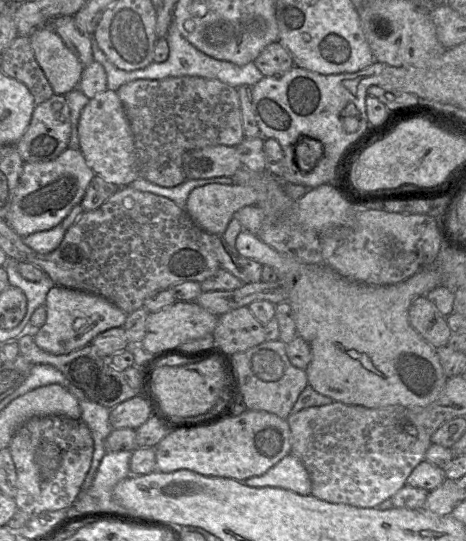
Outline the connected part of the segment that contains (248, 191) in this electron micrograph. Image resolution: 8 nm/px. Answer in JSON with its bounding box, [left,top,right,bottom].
[185,183,257,235]

